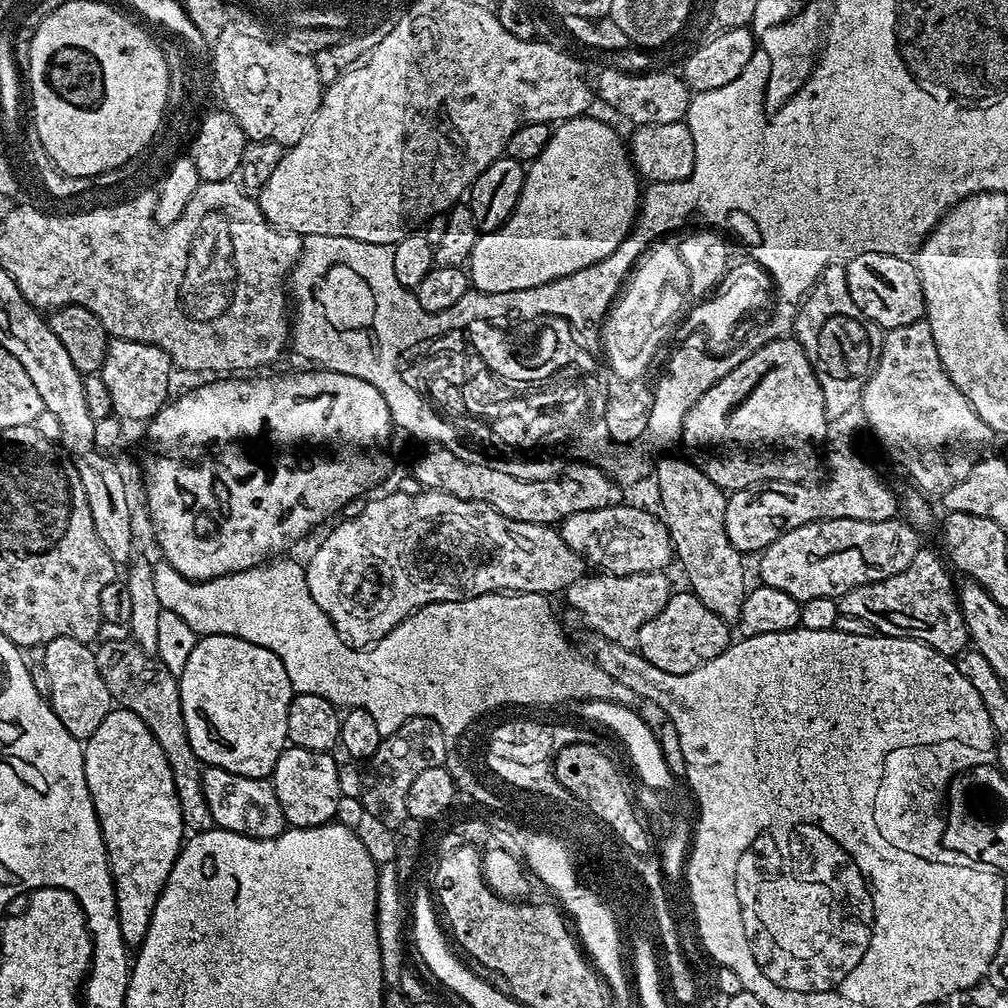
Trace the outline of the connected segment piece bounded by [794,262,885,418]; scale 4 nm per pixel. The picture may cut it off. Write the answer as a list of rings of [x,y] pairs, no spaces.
[[[840,262],[825,268],[820,279],[812,287],[812,291],[803,297],[798,311],[800,313],[796,316],[794,336],[803,346],[804,353],[812,364],[814,374],[818,378],[818,386],[822,386],[824,415],[828,418],[844,416],[852,407],[855,409],[859,405],[860,393],[879,365],[885,333],[876,324],[866,322],[863,314],[858,310],[858,306],[854,306],[854,298],[850,298],[850,290],[846,286],[844,264]]]

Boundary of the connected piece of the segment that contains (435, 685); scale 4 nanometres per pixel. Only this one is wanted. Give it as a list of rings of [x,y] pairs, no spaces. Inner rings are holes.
[[[276,558],[271,562],[259,564],[256,568],[231,572],[225,576],[214,576],[211,580],[201,580],[199,582],[187,580],[178,570],[174,570],[166,562],[160,562],[160,565],[157,563],[153,567],[155,593],[158,594],[158,601],[161,603],[162,608],[174,610],[174,614],[182,617],[189,624],[190,630],[196,632],[197,637],[237,636],[246,642],[254,642],[258,646],[278,654],[282,666],[286,666],[286,674],[292,683],[293,693],[301,692],[302,694],[325,696],[340,710],[350,708],[366,710],[366,714],[370,714],[374,718],[381,738],[394,734],[394,730],[398,730],[398,726],[402,726],[415,716],[434,718],[438,722],[438,726],[442,726],[442,730],[448,737],[456,738],[456,736],[462,735],[483,712],[488,712],[491,708],[500,708],[503,704],[564,704],[567,700],[570,700],[570,702],[605,700],[606,702],[620,703],[624,707],[633,708],[640,716],[647,717],[649,715],[649,701],[638,694],[634,694],[634,690],[626,690],[626,686],[622,686],[622,682],[614,682],[614,678],[610,678],[610,674],[606,674],[606,670],[602,670],[602,666],[598,666],[595,660],[589,658],[585,653],[584,657],[580,652],[572,652],[572,644],[564,637],[564,632],[560,629],[560,624],[556,621],[551,606],[548,605],[549,597],[547,595],[539,592],[513,592],[511,594],[491,592],[485,596],[470,598],[469,600],[428,604],[424,608],[419,608],[411,616],[406,617],[398,626],[394,626],[394,630],[390,630],[390,634],[386,634],[386,638],[382,638],[377,644],[367,648],[357,648],[349,644],[337,632],[335,626],[330,622],[330,618],[318,606],[318,602],[314,602],[314,598],[310,598],[310,586],[306,582],[306,574],[304,573],[305,565],[301,561],[299,564],[296,560],[284,559],[288,558]]]

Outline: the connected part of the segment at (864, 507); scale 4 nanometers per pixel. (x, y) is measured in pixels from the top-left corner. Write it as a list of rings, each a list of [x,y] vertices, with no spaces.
[[[844,444],[841,448],[836,448],[832,452],[832,457],[827,457],[826,468],[829,468],[828,481],[824,485],[812,484],[813,482],[793,482],[791,480],[761,480],[758,484],[751,484],[745,488],[737,488],[728,496],[726,502],[726,538],[730,538],[730,542],[735,546],[741,554],[759,554],[764,551],[765,548],[770,546],[770,542],[774,542],[778,538],[782,538],[782,534],[786,534],[790,530],[794,530],[798,526],[806,526],[810,522],[815,520],[833,520],[834,518],[854,518],[855,520],[861,520],[862,522],[886,522],[887,520],[897,519],[898,516],[898,496],[897,493],[892,493],[890,489],[884,485],[884,480],[880,477],[880,472],[871,464],[870,461],[864,457],[864,452],[860,448],[851,448],[850,445]]]

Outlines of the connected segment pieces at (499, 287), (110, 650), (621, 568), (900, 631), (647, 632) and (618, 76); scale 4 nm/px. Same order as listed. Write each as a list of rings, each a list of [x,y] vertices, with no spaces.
[[[592,114],[575,116],[555,125],[539,156],[527,165],[524,189],[512,217],[493,232],[481,232],[474,242],[466,271],[475,291],[506,294],[530,290],[566,278],[602,262],[622,243],[640,211],[642,180],[632,166],[629,149],[608,124],[595,120]]]
[[[128,638],[108,640],[101,648],[95,649],[95,654],[102,682],[106,682],[106,690],[110,690],[113,701],[119,707],[138,714],[138,718],[146,722],[150,734],[154,734],[158,746],[162,746],[162,754],[166,754],[170,774],[174,778],[174,790],[178,794],[185,829],[192,834],[210,831],[214,825],[210,806],[206,806],[206,794],[202,790],[204,768],[186,734],[179,679],[170,674],[170,670],[166,670],[164,663],[153,653],[144,652]]]
[[[621,502],[614,506],[606,506],[598,510],[582,510],[582,514],[570,514],[558,526],[560,537],[593,569],[603,570],[613,576],[629,576],[630,574],[642,574],[643,572],[664,572],[668,563],[673,563],[672,539],[668,533],[668,527],[663,519],[655,511],[647,512],[644,508],[631,508],[627,502]]]
[[[921,547],[918,554],[898,574],[894,574],[885,580],[879,580],[873,584],[863,584],[838,598],[840,614],[851,614],[854,618],[863,618],[870,622],[870,626],[877,633],[886,636],[905,636],[907,640],[922,640],[931,646],[934,651],[941,652],[943,656],[955,658],[969,647],[968,631],[964,625],[964,619],[960,613],[960,602],[957,589],[952,588],[952,576],[944,569],[944,564],[928,549]]]
[[[690,590],[677,591],[662,606],[660,613],[646,626],[638,630],[638,638],[635,647],[640,655],[646,658],[646,662],[654,662],[658,670],[666,670],[670,674],[686,674],[698,666],[702,666],[708,660],[718,658],[730,643],[730,626],[714,610],[706,610],[702,602]]]
[[[604,68],[600,77],[594,80],[594,92],[608,108],[613,108],[632,126],[641,124],[665,124],[681,122],[688,115],[690,89],[683,75],[672,72],[644,72],[641,76],[631,76],[620,68]]]

